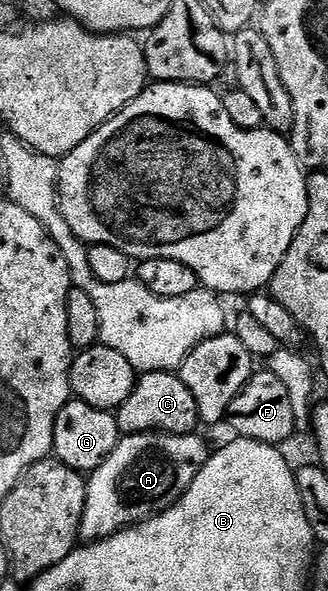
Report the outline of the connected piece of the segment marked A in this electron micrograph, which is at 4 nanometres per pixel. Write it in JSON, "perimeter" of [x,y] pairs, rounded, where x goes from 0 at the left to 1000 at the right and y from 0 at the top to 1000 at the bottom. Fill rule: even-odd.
{"perimeter":[[[503,729],[375,738],[348,766],[335,766],[335,773],[323,773],[323,780],[265,805],[247,914],[320,912],[527,858],[573,832],[591,807],[604,807],[616,787],[628,787],[634,778],[640,756],[604,738],[598,733],[512,736]]]}

